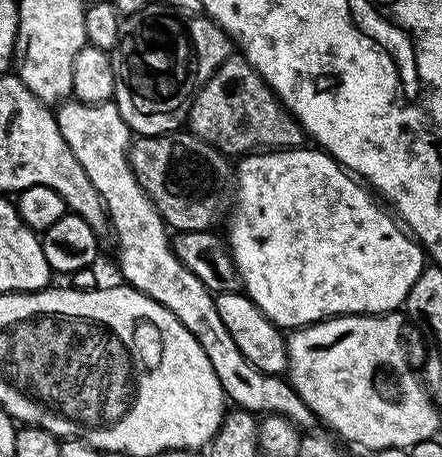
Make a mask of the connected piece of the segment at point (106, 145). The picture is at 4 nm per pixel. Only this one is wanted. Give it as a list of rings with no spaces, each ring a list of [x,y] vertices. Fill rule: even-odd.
[[[67,99],[57,106],[56,116],[64,143],[68,143],[72,155],[76,155],[76,163],[84,167],[84,175],[92,179],[92,187],[96,187],[106,208],[109,226],[116,233],[119,247],[116,263],[121,278],[133,289],[139,289],[144,295],[156,299],[156,303],[168,307],[168,311],[172,311],[172,315],[196,335],[227,398],[237,408],[255,415],[284,415],[284,419],[298,426],[299,430],[313,430],[316,418],[308,403],[300,399],[285,376],[260,371],[240,355],[240,347],[236,347],[232,335],[228,335],[228,327],[224,327],[220,320],[220,311],[216,311],[215,294],[209,293],[204,283],[200,283],[200,279],[176,259],[168,226],[151,203],[150,196],[140,187],[130,166],[132,134],[113,100],[89,105],[77,99]]]

